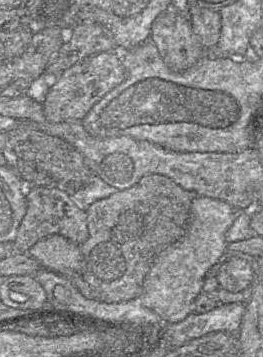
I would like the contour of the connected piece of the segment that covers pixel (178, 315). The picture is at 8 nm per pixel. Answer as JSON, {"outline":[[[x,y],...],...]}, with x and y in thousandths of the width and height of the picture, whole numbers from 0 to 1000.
{"outline":[[[734,552],[707,653],[597,714],[544,793],[544,854],[605,882],[624,905],[677,905],[734,874],[783,762],[863,703],[856,655],[901,602],[905,594],[844,560]]]}

